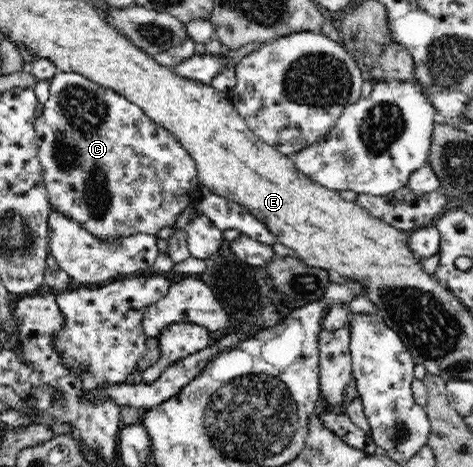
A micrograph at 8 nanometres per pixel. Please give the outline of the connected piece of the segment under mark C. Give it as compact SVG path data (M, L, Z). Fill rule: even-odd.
M59 71L50 78L50 91L47 102L44 104L41 116L36 118L34 127L36 132L36 145L38 160L41 165L42 179L46 185L50 207L57 208L61 215L77 221L81 227L101 239L125 238L135 234L156 234L163 228L172 228L180 215L187 207L196 206L202 198L203 187L198 179L196 161L185 150L185 147L157 122L153 122L144 110L129 102L129 99L117 94L115 90L99 86L96 82L85 78L83 74L73 71Z

